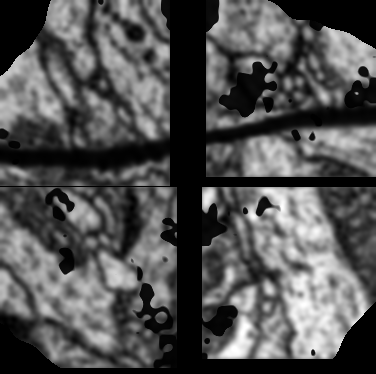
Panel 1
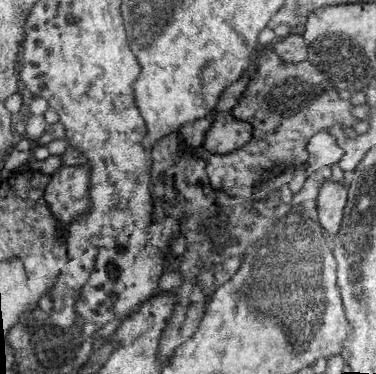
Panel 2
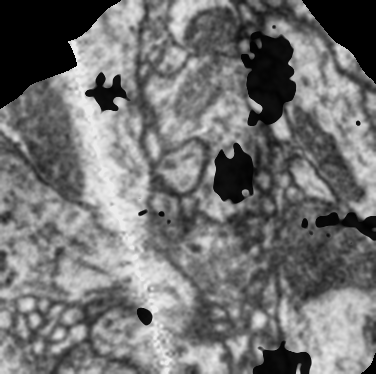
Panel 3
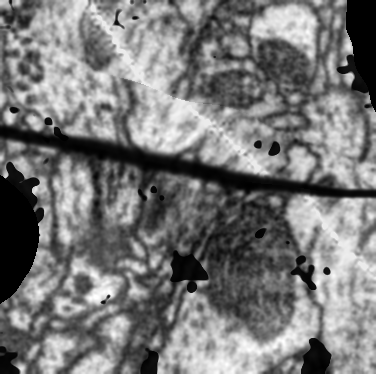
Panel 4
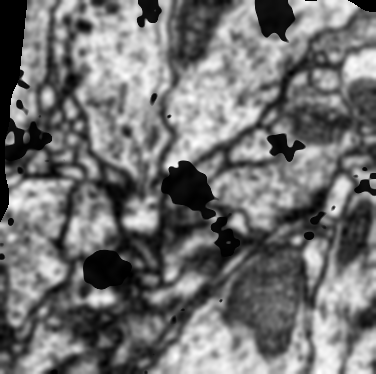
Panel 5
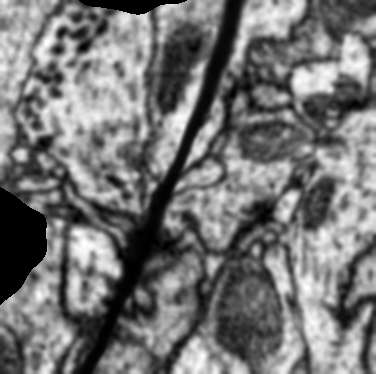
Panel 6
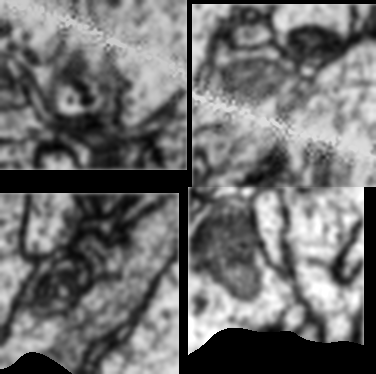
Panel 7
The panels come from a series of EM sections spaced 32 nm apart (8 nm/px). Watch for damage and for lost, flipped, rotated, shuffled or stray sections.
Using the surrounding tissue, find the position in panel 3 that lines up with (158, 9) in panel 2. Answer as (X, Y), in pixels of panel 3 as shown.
(61, 149)

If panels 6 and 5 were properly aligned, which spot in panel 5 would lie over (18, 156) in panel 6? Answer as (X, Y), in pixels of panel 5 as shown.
(45, 99)

